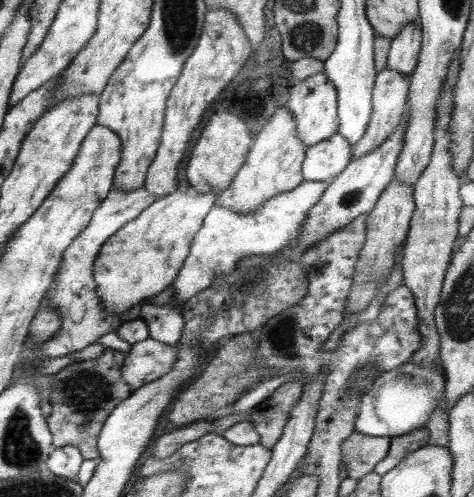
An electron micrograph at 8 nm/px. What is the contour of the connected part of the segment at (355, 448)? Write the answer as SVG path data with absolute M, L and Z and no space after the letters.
M354 431L342 445L342 467L347 477L358 480L370 471L386 456L391 437L366 436Z

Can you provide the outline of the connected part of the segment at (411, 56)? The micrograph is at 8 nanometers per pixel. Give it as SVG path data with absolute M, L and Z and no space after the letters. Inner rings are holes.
M409 22L394 38L387 56L386 66L402 74L411 74L419 61L422 31L418 22Z

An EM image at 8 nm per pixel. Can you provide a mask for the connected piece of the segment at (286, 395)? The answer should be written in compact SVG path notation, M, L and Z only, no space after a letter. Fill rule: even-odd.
M286 382L277 388L264 402L248 411L250 421L260 435L260 444L270 450L283 433L291 408L300 400L302 382Z

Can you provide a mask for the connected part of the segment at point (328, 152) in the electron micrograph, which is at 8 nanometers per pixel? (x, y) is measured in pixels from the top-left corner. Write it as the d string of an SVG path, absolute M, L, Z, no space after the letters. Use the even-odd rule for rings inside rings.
M336 133L318 144L309 146L301 168L304 180L324 182L339 175L353 160L350 145L351 142Z

